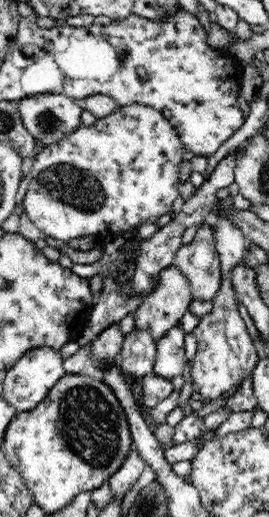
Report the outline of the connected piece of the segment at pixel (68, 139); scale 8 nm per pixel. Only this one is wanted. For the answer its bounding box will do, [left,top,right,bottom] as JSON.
[23,103,184,243]

